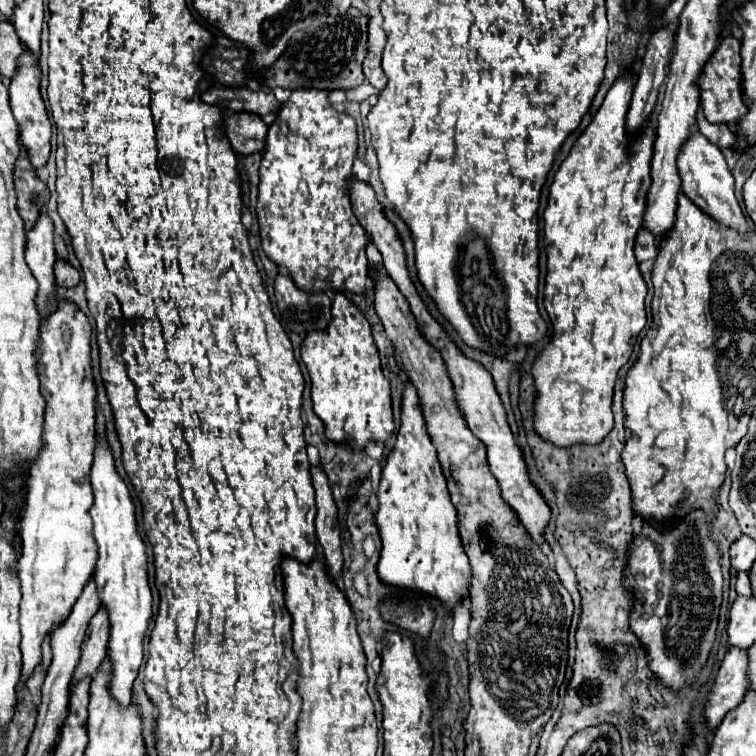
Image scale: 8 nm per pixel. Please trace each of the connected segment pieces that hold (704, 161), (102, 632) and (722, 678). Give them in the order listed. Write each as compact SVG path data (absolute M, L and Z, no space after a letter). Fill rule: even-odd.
M696 132L694 138L690 138L690 142L686 146L682 146L682 154L678 156L678 172L682 178L682 192L692 202L696 202L698 208L702 208L714 220L724 222L726 226L734 228L738 234L742 234L742 236L748 234L746 216L734 196L732 172L726 166L724 154L718 150L718 146L714 146L710 140L702 138L700 132Z
M98 610L98 614L94 614L94 618L90 620L90 626L86 630L86 636L84 636L84 642L80 648L80 660L78 660L78 666L70 680L70 692L82 678L94 676L96 668L106 658L106 630L108 630L106 610Z
M730 648L720 664L714 688L706 702L704 714L708 728L716 728L724 716L742 702L748 686L748 650Z

